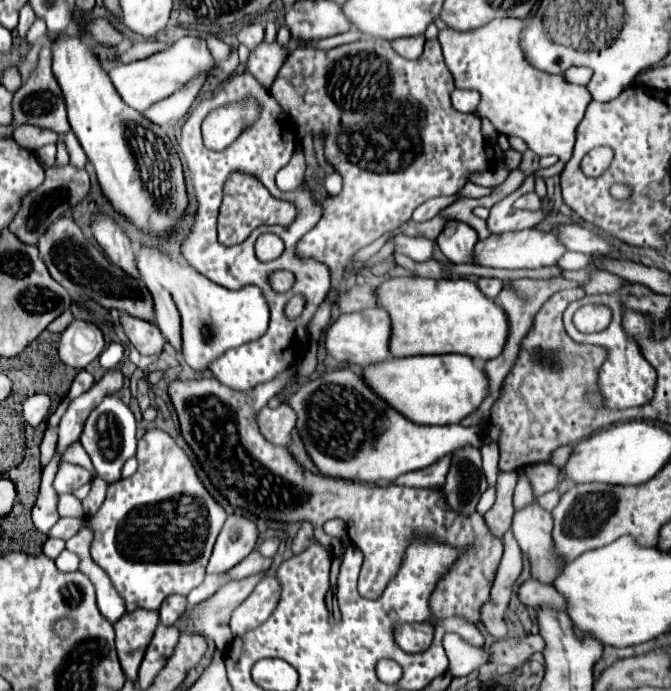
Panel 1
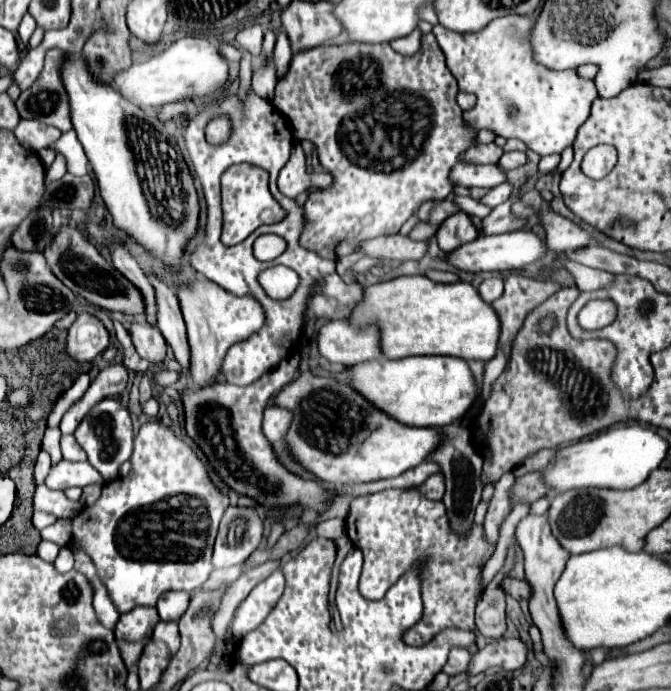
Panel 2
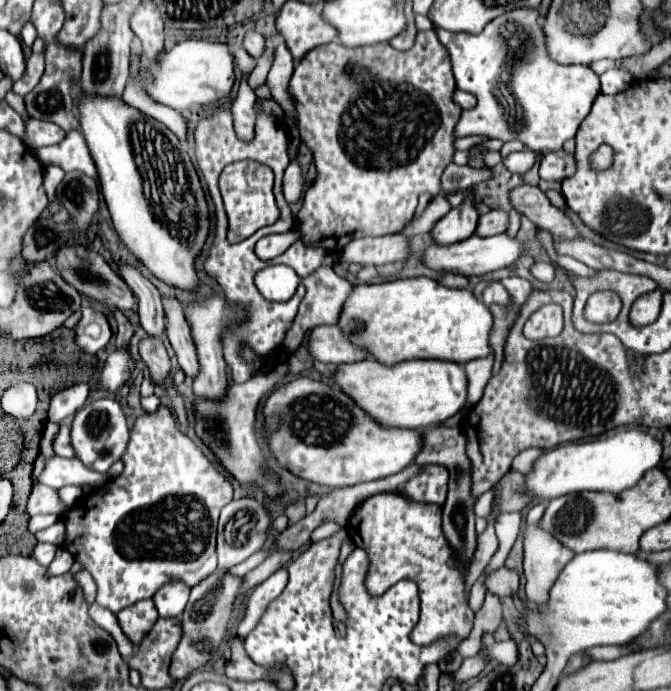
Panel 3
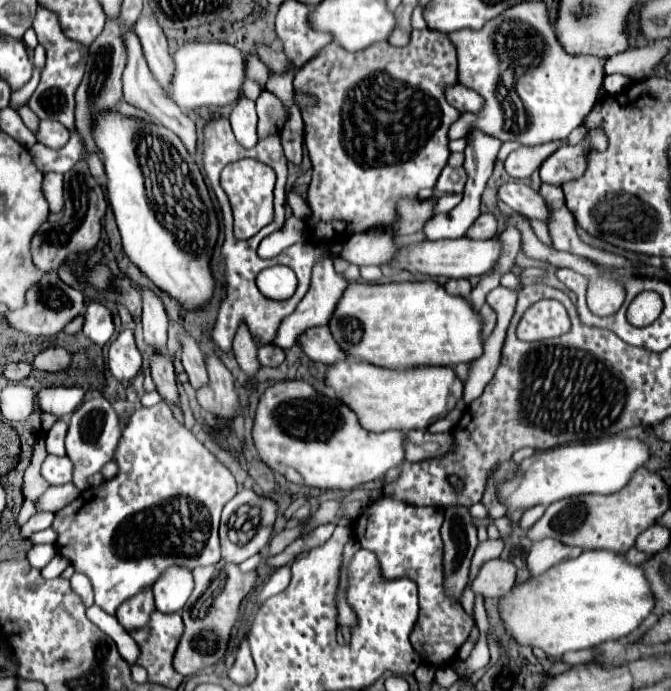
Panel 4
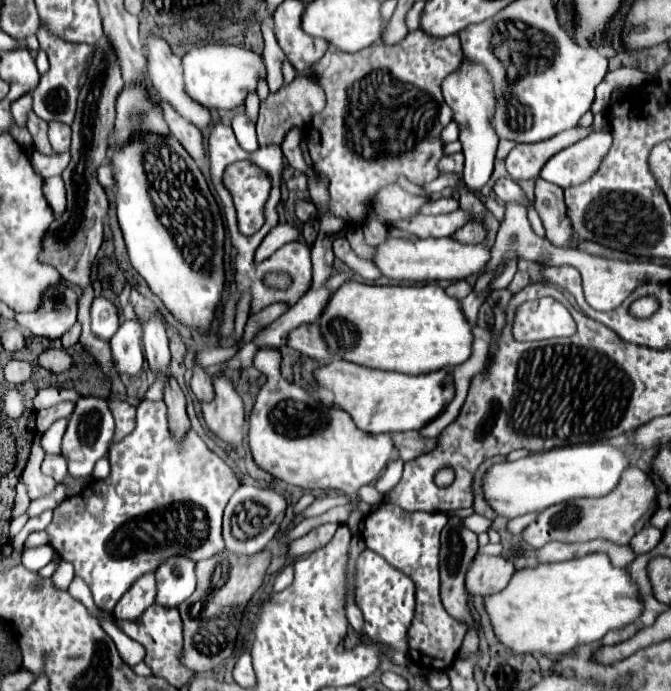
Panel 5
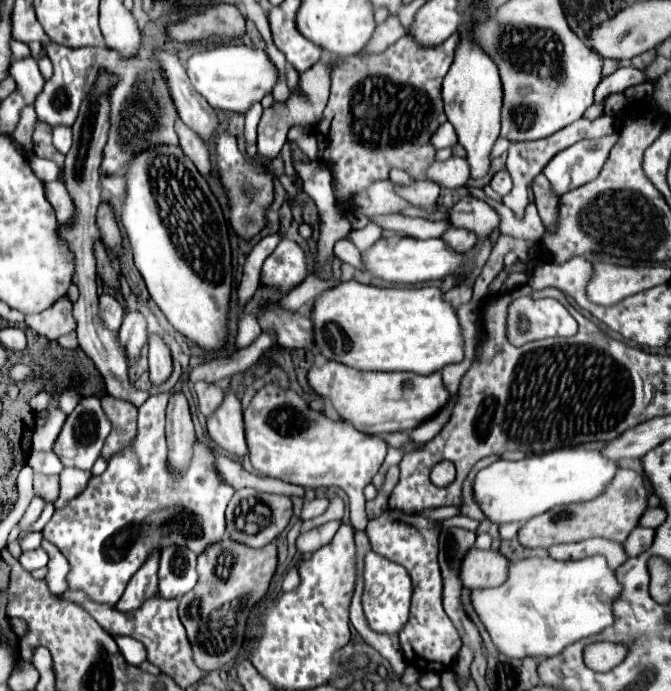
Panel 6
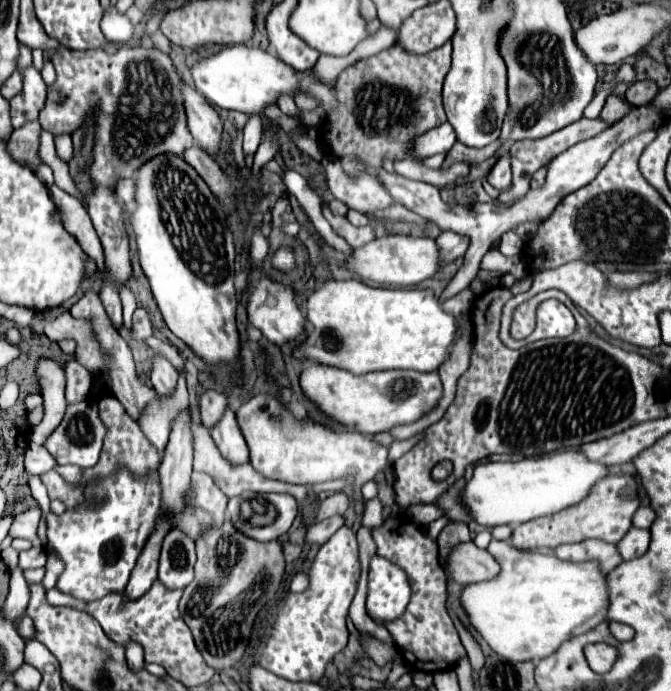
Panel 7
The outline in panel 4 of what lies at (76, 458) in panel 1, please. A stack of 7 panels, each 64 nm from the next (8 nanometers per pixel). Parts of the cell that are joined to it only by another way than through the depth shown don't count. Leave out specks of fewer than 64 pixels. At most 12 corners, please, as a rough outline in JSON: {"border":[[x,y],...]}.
{"border":[[64,420],[50,428],[46,436],[48,454],[66,456]]}

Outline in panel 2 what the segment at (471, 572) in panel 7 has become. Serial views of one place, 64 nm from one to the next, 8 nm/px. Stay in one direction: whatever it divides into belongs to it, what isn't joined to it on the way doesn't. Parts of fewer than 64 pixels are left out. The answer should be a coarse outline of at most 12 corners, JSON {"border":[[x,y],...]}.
{"border":[[506,578],[502,582],[516,600],[530,600],[534,594],[526,580]]}

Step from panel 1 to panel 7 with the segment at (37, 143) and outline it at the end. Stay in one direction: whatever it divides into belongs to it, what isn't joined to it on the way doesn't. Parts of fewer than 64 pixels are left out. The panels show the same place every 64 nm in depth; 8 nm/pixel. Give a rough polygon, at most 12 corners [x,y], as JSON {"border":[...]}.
{"border":[[54,136],[58,156],[64,162],[72,158],[72,138]]}

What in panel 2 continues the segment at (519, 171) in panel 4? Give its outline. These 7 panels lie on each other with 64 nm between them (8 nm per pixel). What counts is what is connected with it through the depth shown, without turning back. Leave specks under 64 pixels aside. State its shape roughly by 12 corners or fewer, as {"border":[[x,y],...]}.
{"border":[[524,152],[502,154],[498,166],[514,170],[524,166]]}

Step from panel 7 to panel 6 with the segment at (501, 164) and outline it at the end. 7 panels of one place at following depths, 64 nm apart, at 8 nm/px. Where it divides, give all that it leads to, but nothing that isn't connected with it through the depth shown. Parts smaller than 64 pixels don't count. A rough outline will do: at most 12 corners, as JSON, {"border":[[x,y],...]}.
{"border":[[506,170],[492,178],[496,194],[506,196],[512,190],[512,178]]}

